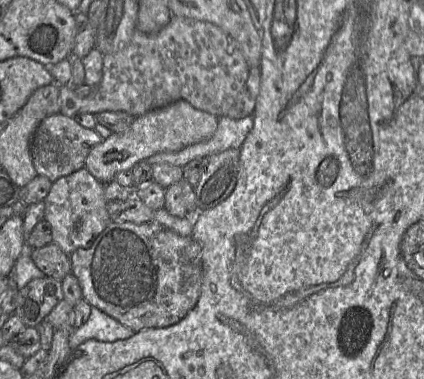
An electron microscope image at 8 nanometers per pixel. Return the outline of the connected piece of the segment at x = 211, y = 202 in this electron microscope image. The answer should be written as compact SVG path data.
M240 148L204 157L202 163L203 172L194 191L197 210L208 210L233 192L240 169Z

